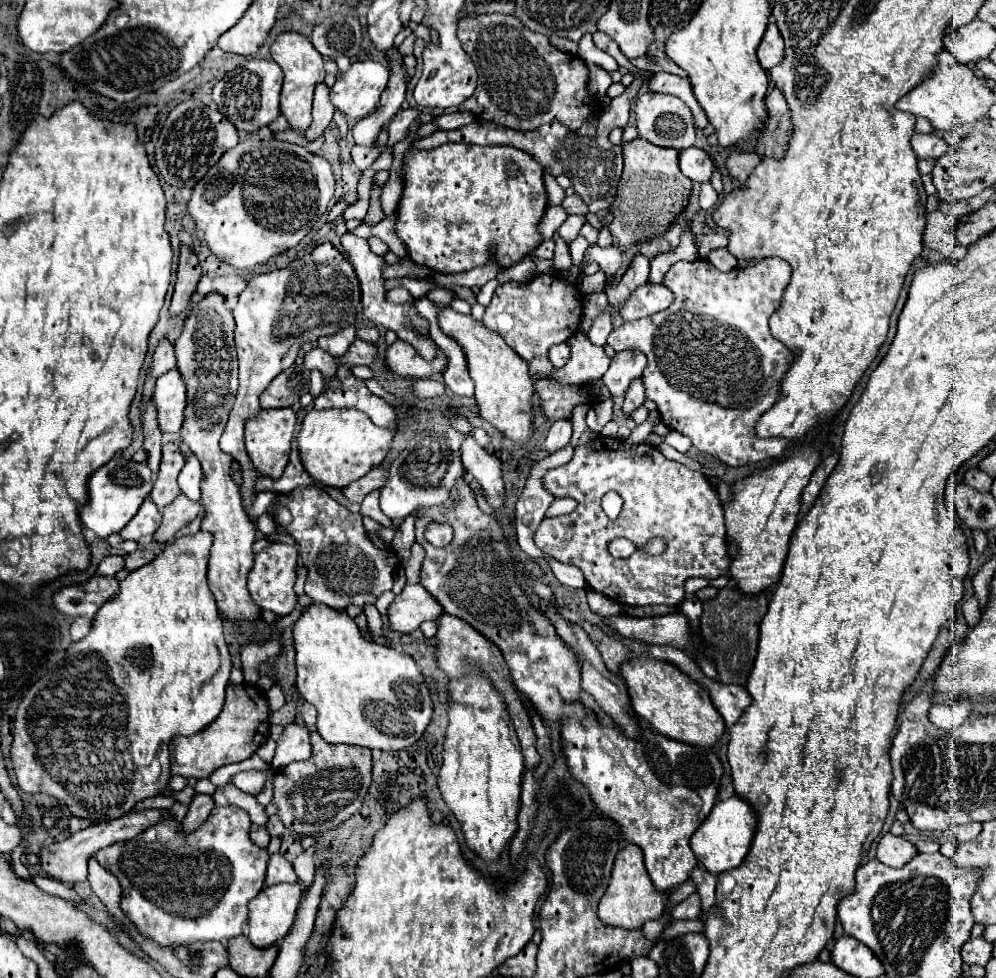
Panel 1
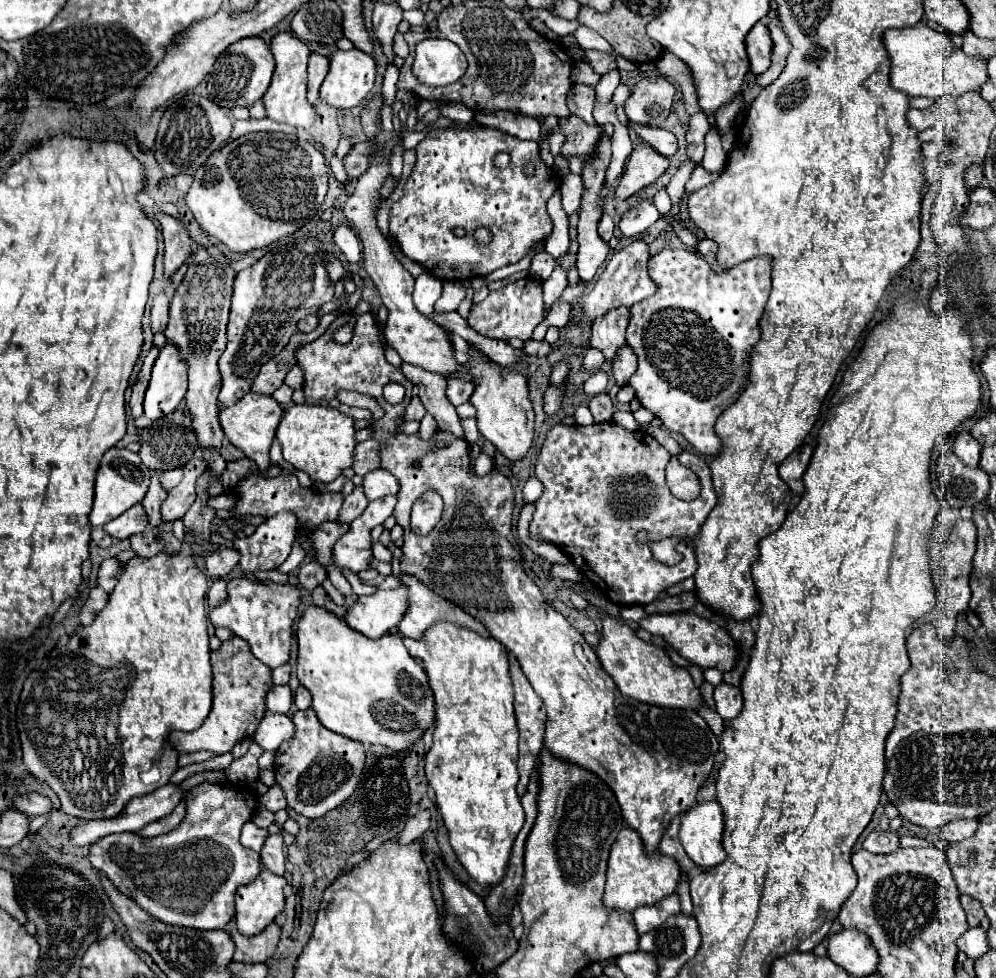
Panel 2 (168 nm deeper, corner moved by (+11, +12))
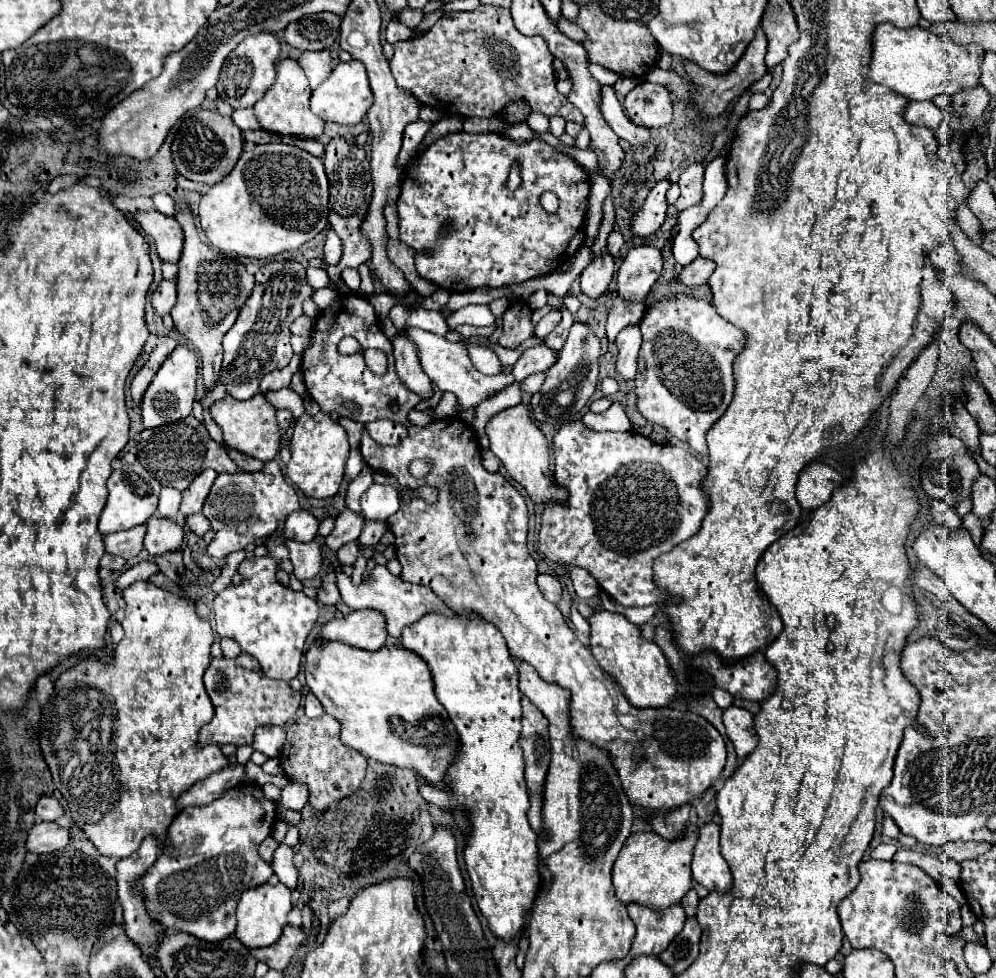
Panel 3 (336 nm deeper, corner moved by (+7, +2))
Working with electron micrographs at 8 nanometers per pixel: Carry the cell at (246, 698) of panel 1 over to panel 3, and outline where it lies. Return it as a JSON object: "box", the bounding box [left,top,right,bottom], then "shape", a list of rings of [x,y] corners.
{"box":[201,652,301,744],"shape":[[[245,652],[237,658],[211,658],[211,664],[205,672],[205,688],[215,706],[215,716],[201,728],[201,744],[251,744],[253,732],[257,726],[285,726],[299,710],[301,690],[293,690],[289,682],[273,682],[261,674],[257,660]]]}

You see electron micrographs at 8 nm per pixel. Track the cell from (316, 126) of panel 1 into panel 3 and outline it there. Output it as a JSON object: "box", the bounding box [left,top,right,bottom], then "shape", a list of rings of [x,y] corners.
{"box":[297,50,331,88],"shape":[[[319,50],[319,52],[303,52],[297,62],[299,66],[303,68],[303,72],[307,74],[309,78],[309,84],[311,88],[317,88],[323,80],[329,78],[331,74],[331,50]]]}

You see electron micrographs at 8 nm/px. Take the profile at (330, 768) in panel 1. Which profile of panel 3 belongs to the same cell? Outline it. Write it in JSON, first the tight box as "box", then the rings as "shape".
{"box":[279,714,367,812],"shape":[[[323,714],[319,718],[301,716],[287,728],[287,742],[279,754],[279,762],[283,766],[285,776],[293,782],[307,784],[311,794],[309,804],[317,812],[323,812],[333,802],[353,794],[365,778],[367,758],[357,750],[345,746],[339,734],[341,722],[337,722],[337,718],[329,714]]]}

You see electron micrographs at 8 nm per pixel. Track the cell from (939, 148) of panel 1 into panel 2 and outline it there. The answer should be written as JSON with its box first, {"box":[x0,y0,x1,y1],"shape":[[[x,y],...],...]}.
{"box":[907,108,935,132],"shape":[[[927,108],[927,110],[909,110],[907,112],[907,122],[909,122],[909,126],[913,126],[917,132],[923,132],[923,130],[927,130],[927,128],[931,128],[931,126],[935,126],[935,116],[933,116],[933,112]]]}

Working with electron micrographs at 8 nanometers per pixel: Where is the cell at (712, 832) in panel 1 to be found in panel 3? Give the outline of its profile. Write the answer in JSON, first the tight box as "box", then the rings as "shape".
{"box":[693,822,733,892],"shape":[[[709,822],[701,826],[699,840],[693,848],[693,880],[705,886],[709,892],[729,892],[733,886],[733,876],[727,860],[721,856],[719,848],[719,826]]]}

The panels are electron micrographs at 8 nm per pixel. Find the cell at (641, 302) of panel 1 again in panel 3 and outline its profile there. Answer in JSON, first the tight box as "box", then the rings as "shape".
{"box":[617,245,663,300],"shape":[[[637,245],[629,250],[617,272],[617,292],[627,300],[645,300],[663,269],[661,250]]]}

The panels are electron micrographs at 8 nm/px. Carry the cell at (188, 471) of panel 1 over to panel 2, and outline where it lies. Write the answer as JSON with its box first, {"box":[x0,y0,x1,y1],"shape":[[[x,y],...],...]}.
{"box":[161,468,183,490],"shape":[[[175,468],[175,470],[167,470],[161,474],[161,486],[165,490],[171,490],[173,486],[177,486],[181,482],[181,476],[183,476],[183,468]]]}

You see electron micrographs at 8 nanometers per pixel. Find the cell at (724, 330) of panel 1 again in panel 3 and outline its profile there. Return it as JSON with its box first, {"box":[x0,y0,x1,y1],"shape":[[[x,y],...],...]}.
{"box":[637,296,745,454],"shape":[[[673,296],[647,308],[641,320],[643,344],[639,350],[637,408],[643,418],[663,426],[669,436],[707,454],[705,434],[725,414],[733,398],[733,360],[745,344],[745,334],[725,322],[711,302],[693,296]]]}

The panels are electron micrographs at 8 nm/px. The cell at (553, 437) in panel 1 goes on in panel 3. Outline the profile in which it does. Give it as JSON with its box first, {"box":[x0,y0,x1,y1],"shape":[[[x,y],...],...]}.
{"box":[531,322,601,424],"shape":[[[573,322],[563,350],[559,352],[557,362],[545,372],[545,382],[531,396],[533,418],[541,424],[565,424],[577,414],[597,390],[599,382],[599,358],[601,358],[601,340],[589,330],[585,322]]]}

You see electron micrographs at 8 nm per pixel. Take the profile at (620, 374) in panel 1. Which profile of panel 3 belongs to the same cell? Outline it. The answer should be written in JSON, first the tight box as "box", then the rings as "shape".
{"box":[607,298,645,340],"shape":[[[615,298],[607,318],[607,338],[615,340],[625,326],[637,324],[643,318],[643,312],[645,302],[625,302],[623,298]]]}

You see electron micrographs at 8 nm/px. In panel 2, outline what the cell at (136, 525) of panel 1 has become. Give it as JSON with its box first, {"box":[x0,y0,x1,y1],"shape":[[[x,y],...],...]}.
{"box":[105,504,149,540],"shape":[[[135,504],[133,508],[129,508],[129,512],[123,512],[119,518],[111,520],[109,524],[105,524],[105,532],[111,534],[113,538],[119,538],[119,540],[125,540],[133,534],[139,534],[143,532],[145,528],[149,526],[147,522],[147,516],[145,516],[145,510],[141,508],[141,504]]]}

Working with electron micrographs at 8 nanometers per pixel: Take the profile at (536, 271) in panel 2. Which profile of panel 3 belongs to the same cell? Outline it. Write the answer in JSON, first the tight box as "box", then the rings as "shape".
{"box":[527,290,549,310],"shape":[[[535,290],[535,292],[529,296],[529,300],[527,300],[529,308],[531,308],[531,310],[539,310],[539,308],[543,308],[543,306],[547,304],[547,296],[549,296],[547,290]]]}

